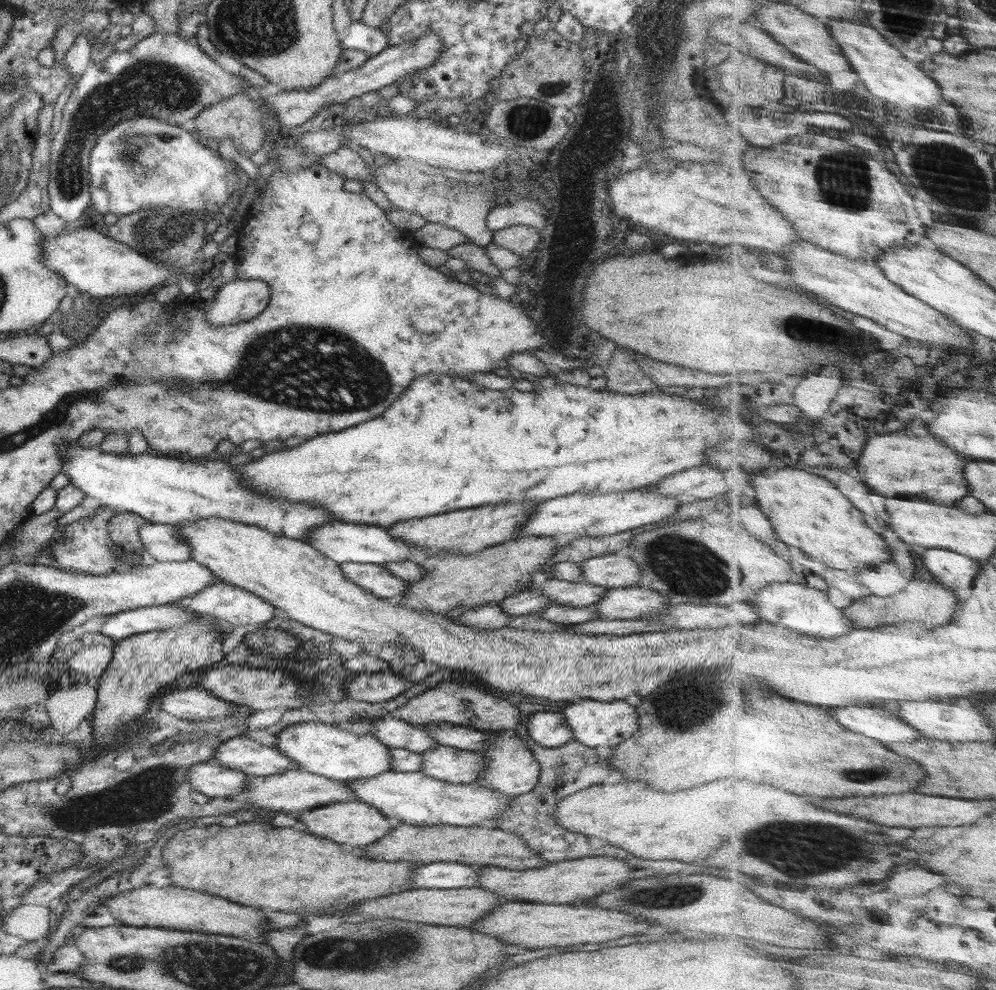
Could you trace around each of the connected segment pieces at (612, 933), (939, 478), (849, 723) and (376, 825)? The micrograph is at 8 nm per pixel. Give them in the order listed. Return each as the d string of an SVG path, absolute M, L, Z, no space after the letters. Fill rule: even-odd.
M507 901L493 908L486 916L466 926L482 934L503 940L510 946L524 948L550 948L550 946L569 947L576 950L584 943L598 944L608 942L634 932L646 930L650 924L624 914L618 910L606 910L584 904L538 904L523 901Z
M905 431L884 432L869 438L867 444L857 468L866 477L867 484L887 499L925 499L952 505L965 496L972 496L966 479L967 464L972 458L950 448L931 433L918 437Z
M844 706L832 708L834 718L844 724L848 730L872 736L882 742L904 742L923 739L926 736L896 714L884 708L870 706Z
M356 801L328 803L326 806L297 812L298 818L305 824L304 830L310 834L323 836L349 848L364 848L386 836L392 828L388 818L371 804Z

